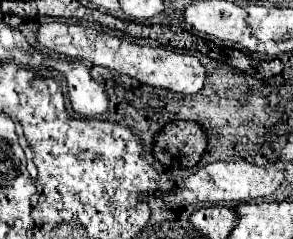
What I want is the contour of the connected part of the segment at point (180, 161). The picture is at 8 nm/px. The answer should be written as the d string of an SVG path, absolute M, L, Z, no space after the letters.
M172 121L154 137L152 155L164 167L194 167L206 149L206 131L200 123Z

